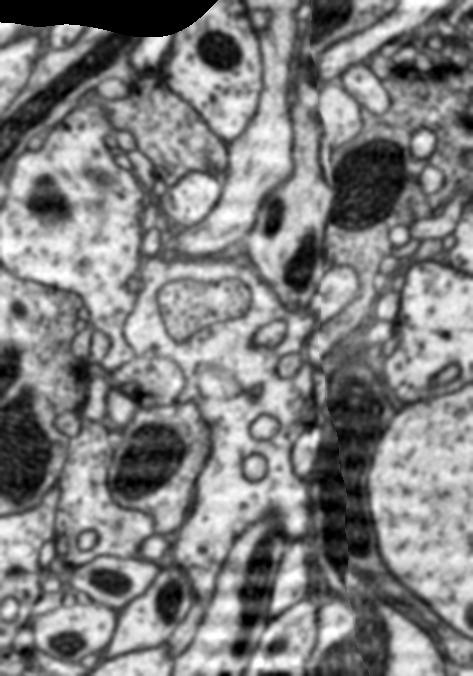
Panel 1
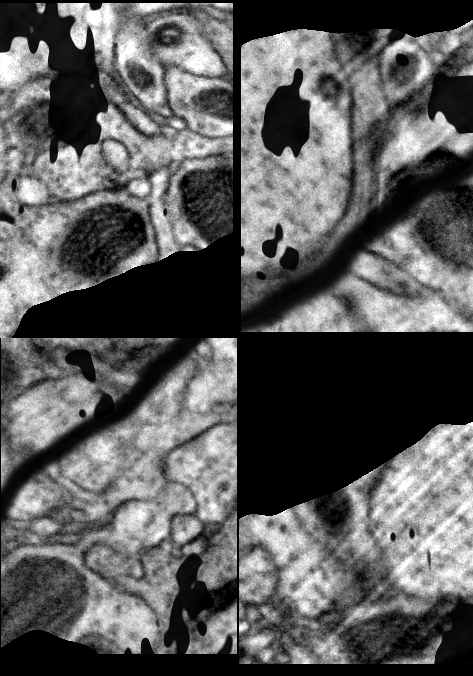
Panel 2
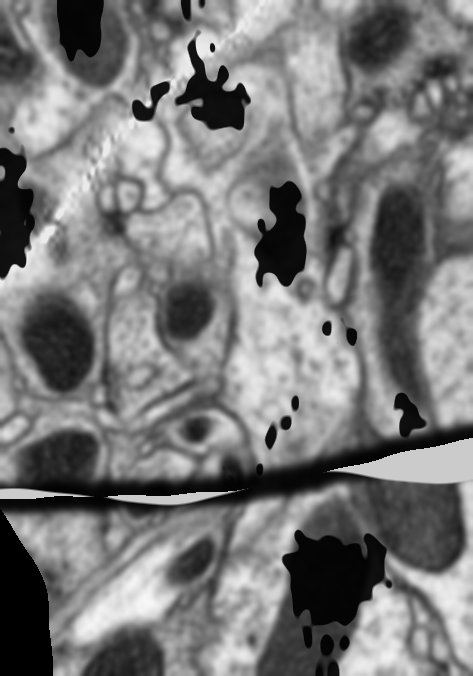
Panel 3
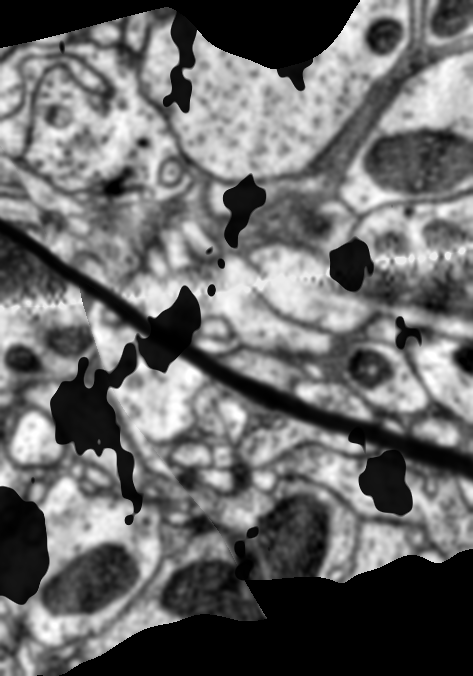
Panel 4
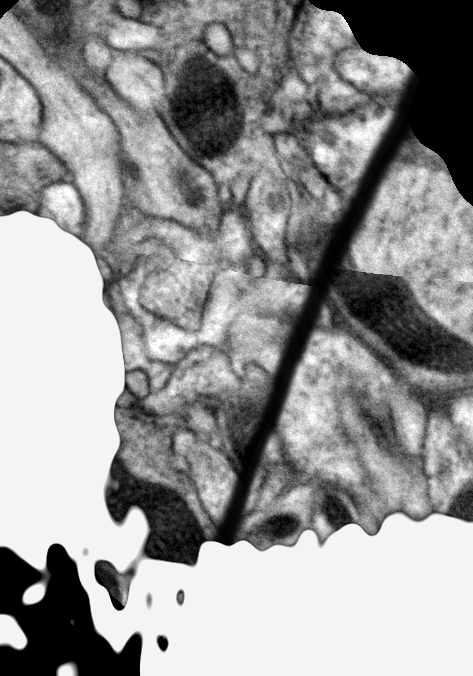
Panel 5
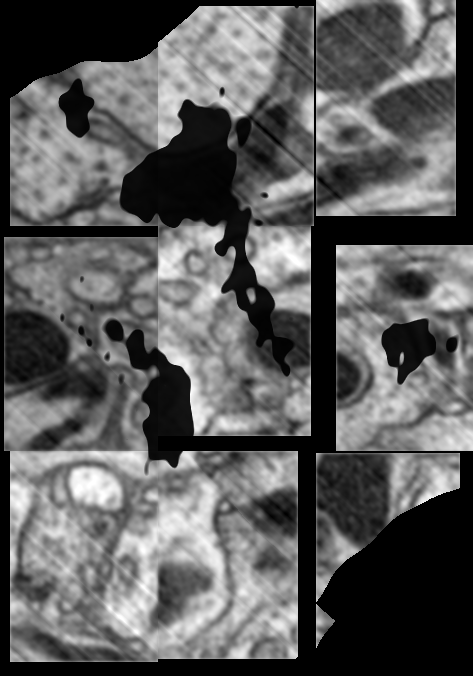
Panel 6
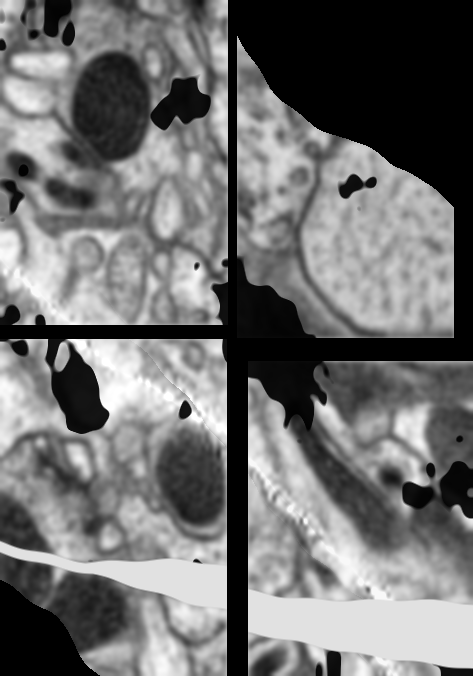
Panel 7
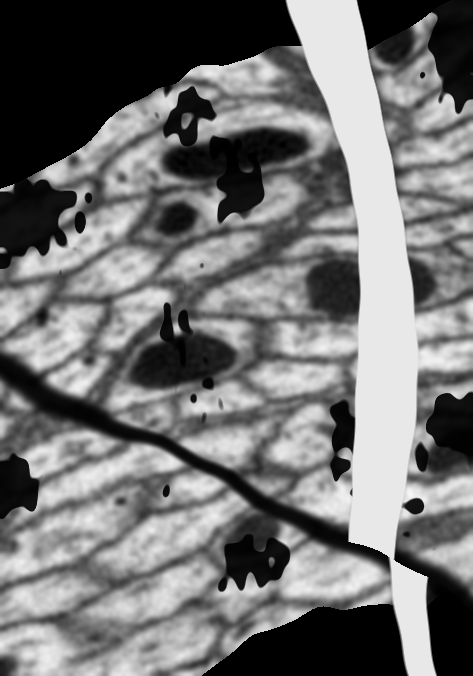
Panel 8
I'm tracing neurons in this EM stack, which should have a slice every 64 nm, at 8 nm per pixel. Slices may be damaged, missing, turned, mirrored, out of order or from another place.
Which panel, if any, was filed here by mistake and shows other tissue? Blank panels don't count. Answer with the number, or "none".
8

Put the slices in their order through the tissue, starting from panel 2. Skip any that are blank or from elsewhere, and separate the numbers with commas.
2, 3, 5, 1, 6, 7, 4

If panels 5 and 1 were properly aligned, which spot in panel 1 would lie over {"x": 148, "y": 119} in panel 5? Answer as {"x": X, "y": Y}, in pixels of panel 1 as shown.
{"x": 321, "y": 197}

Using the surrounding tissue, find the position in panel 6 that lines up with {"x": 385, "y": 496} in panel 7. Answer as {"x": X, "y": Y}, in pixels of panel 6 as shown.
{"x": 363, "y": 148}

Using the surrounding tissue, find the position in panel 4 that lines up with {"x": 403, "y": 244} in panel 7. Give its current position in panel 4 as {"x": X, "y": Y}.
{"x": 278, "y": 95}

